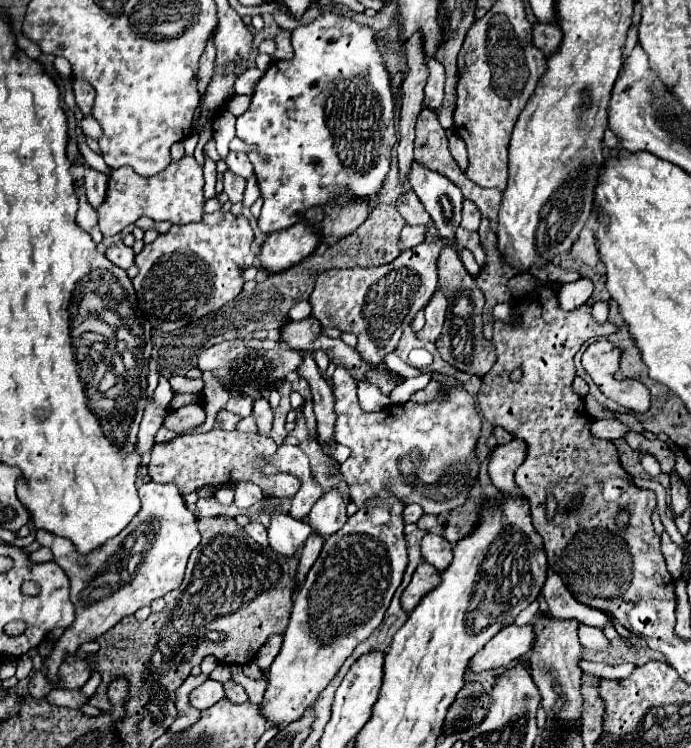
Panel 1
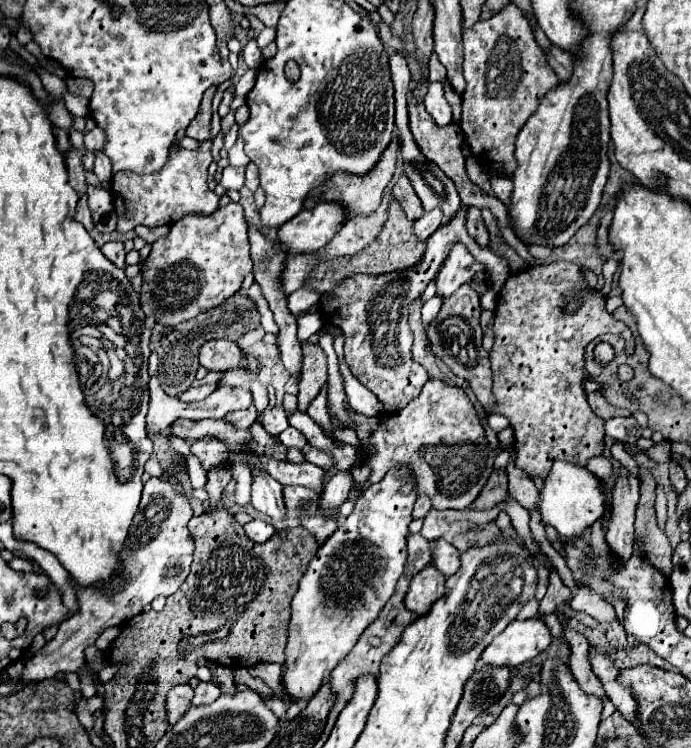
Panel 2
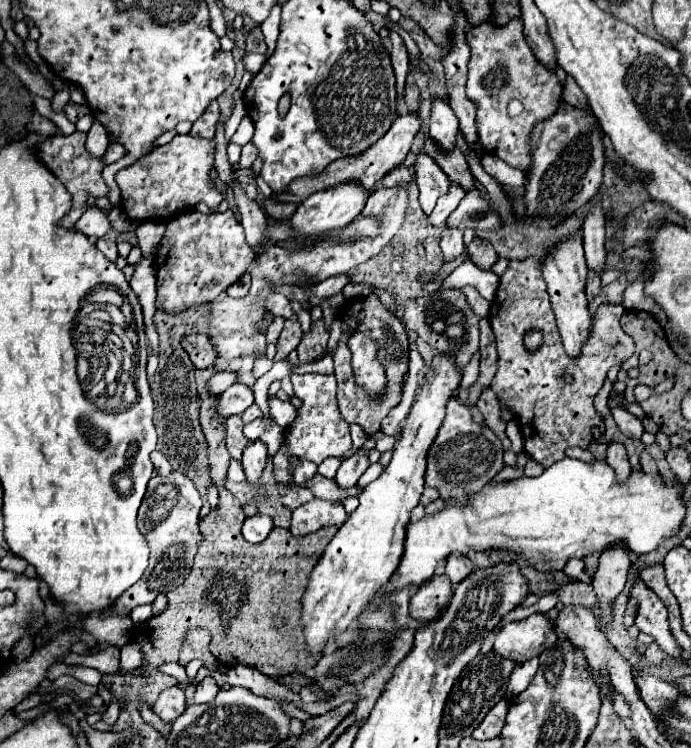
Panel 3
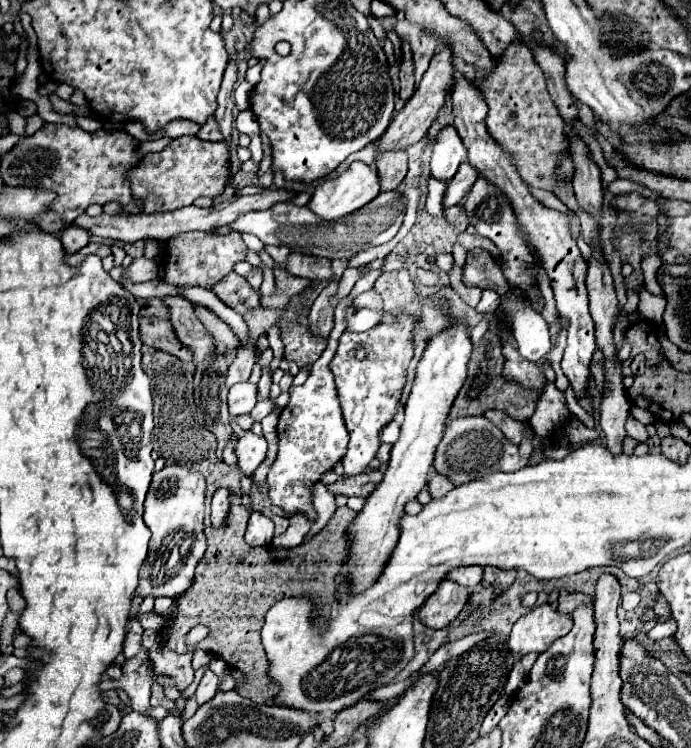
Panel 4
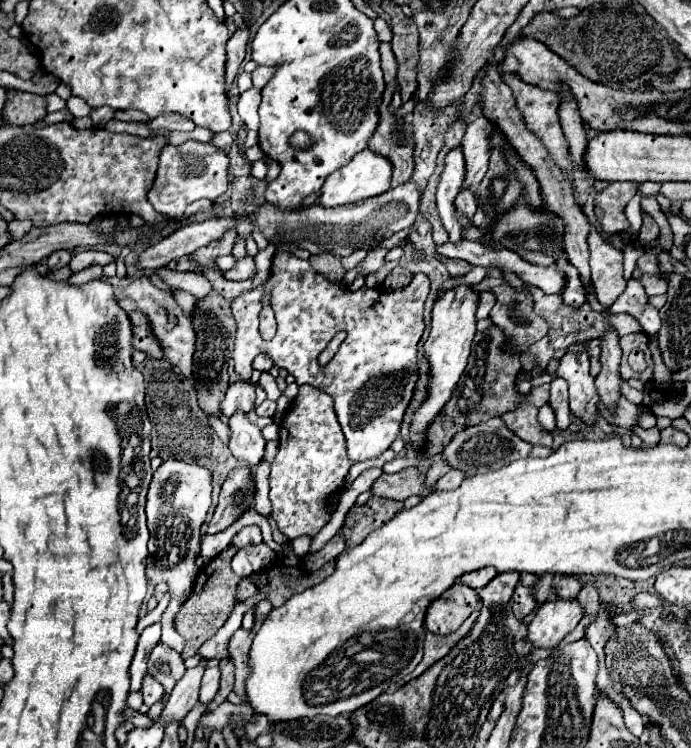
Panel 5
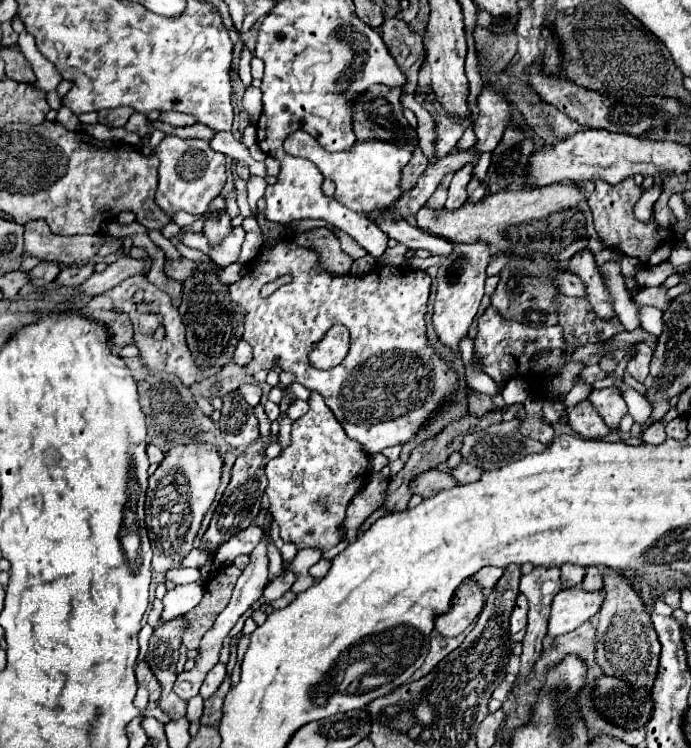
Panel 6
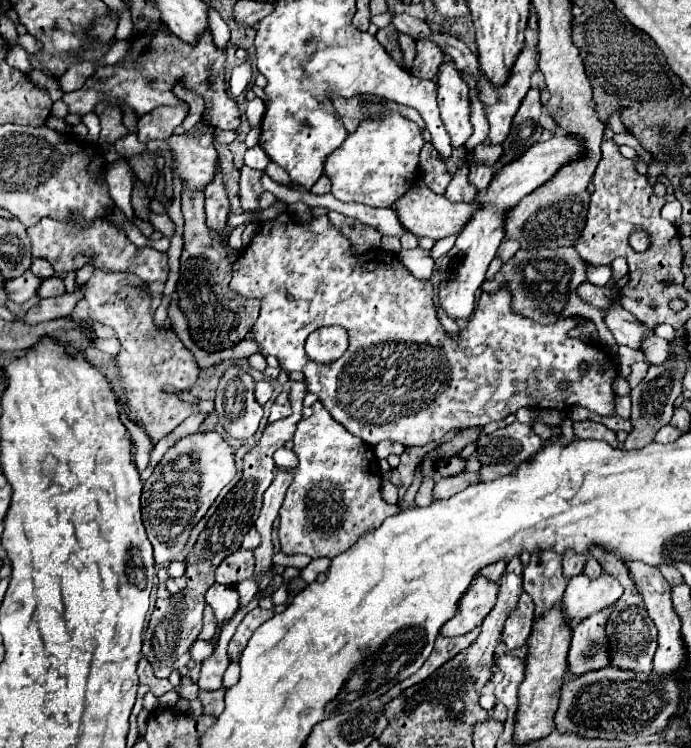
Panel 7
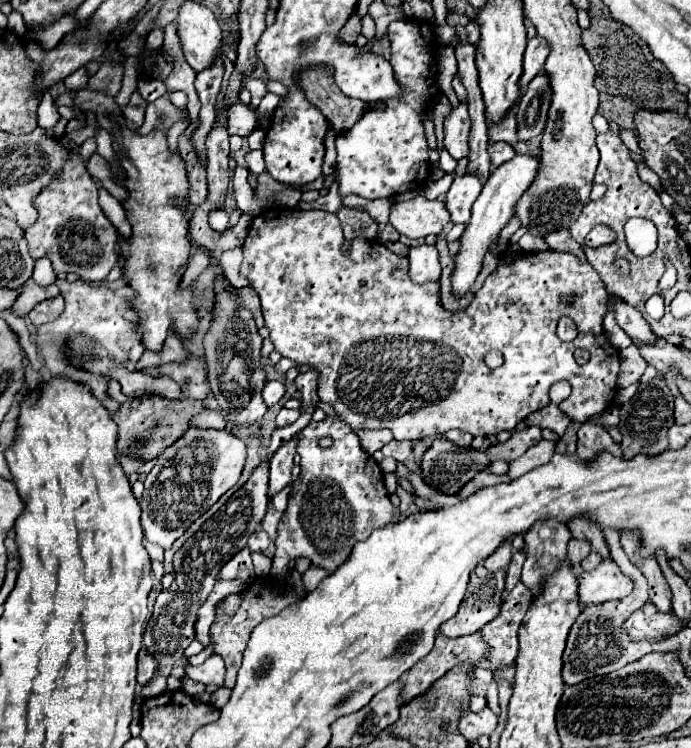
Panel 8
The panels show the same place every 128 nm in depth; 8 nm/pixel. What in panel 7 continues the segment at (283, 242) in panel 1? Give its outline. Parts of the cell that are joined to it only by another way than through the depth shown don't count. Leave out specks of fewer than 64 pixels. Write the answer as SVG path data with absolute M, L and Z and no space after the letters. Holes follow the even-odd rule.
M388 112L388 120L364 120L354 134L348 134L348 140L334 150L324 160L324 176L332 180L332 194L342 202L360 202L376 208L390 208L400 196L408 192L408 178L410 186L418 172L418 154L424 144L420 128L410 122L408 118L400 116L398 112Z

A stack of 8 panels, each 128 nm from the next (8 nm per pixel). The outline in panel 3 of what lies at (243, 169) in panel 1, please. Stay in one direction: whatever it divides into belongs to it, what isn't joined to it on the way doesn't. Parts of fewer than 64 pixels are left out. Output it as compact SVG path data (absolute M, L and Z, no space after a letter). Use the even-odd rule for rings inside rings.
M246 114L246 116L242 118L242 122L240 122L240 126L238 126L236 134L232 136L232 142L234 144L240 144L240 146L244 146L244 144L248 144L248 142L250 142L252 134L254 134L254 124L252 124L250 116Z

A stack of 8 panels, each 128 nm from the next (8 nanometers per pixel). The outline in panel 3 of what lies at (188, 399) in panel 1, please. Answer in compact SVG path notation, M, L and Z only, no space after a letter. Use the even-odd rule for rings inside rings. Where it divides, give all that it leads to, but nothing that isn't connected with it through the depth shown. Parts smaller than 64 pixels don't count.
M218 372L218 374L214 374L208 380L206 388L208 388L210 394L220 394L220 392L224 392L224 388L228 388L228 384L234 384L234 382L236 382L236 374L232 374L232 372Z

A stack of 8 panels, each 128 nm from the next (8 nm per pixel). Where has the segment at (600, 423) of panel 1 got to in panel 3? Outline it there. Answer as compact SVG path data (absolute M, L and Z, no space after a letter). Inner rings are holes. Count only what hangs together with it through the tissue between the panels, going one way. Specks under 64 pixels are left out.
M612 408L612 416L614 416L620 432L626 434L628 438L640 438L644 434L642 422L634 414L630 414L628 410L624 410L624 408Z

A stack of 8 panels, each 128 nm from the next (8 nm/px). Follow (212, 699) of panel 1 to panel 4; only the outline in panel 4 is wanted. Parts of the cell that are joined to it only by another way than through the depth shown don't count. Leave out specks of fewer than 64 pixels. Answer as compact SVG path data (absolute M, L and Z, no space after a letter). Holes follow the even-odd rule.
M206 670L200 684L198 684L198 690L196 690L194 698L198 700L198 704L204 704L204 702L214 698L216 690L218 690L218 678L216 678L216 674L212 670Z

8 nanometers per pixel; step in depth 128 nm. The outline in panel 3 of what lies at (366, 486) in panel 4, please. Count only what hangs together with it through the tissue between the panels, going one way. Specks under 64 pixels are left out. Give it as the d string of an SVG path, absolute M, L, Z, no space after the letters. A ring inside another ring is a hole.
M314 474L310 480L306 480L306 488L320 500L340 500L346 496L356 496L358 488L350 488L350 490L342 490L338 488L338 484L334 484L334 480L324 478L322 474Z

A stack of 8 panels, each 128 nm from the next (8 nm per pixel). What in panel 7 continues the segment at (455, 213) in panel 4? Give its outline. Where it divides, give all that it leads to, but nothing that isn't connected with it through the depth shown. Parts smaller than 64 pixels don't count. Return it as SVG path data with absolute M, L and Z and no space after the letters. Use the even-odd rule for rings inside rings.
M470 166L470 182L480 190L484 192L490 182L494 178L494 170L488 168L488 166Z

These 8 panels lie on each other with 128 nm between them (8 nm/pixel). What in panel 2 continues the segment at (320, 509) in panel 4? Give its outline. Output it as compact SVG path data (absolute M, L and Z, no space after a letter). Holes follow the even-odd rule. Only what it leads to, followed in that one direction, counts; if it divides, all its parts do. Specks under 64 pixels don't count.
M254 422L252 426L250 426L250 434L252 434L252 440L262 448L262 446L270 446L272 444L272 438L270 438L270 434L262 428L262 424L258 424L258 422Z

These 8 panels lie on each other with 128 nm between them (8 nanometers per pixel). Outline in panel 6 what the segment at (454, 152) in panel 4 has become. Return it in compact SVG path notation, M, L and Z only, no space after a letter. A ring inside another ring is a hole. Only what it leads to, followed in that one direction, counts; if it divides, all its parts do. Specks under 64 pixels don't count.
M472 164L462 166L454 176L448 186L448 200L446 200L446 210L456 210L466 202L466 184L472 178Z

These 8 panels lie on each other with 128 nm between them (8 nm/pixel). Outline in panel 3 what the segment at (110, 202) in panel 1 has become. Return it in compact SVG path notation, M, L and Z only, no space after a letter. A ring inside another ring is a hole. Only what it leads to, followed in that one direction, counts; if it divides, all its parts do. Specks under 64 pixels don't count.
M176 136L170 144L154 148L152 154L144 156L130 168L116 174L116 182L122 190L122 210L134 222L170 222L184 212L194 210L200 202L208 208L218 208L224 196L210 186L210 168L214 164L214 140Z

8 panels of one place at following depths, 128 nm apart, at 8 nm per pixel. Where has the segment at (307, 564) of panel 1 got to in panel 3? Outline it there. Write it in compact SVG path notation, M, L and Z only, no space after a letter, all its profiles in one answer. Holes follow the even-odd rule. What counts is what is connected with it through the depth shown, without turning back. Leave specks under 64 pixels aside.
M312 500L300 508L294 510L292 514L292 534L308 534L316 532L324 526L340 526L346 520L346 512L342 504L334 502L322 502L322 500Z

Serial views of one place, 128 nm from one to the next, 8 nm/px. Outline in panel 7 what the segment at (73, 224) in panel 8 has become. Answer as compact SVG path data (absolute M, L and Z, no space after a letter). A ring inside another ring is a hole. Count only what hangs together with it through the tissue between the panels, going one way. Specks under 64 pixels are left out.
M90 112L82 117L82 123L88 128L88 136L86 136L86 140L88 140L88 142L98 142L101 131L98 115L94 112ZM42 218L38 224L28 228L28 238L32 242L32 256L48 260L58 276L78 270L86 264L92 264L94 268L102 268L102 270L112 270L112 272L132 272L148 284L156 280L166 282L170 274L166 252L134 246L128 240L128 236L116 230L106 218L94 220L94 224L90 224L88 228L76 228L72 224L62 224L52 218Z

